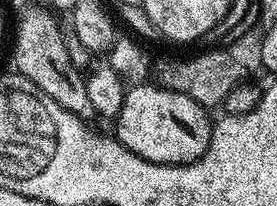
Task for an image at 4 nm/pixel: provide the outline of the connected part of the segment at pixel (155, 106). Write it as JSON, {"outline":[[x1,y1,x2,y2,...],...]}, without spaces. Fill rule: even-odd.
{"outline":[[145,82,129,87,125,91,120,113,114,117,116,124,114,135,122,146,126,146,144,160,155,164,193,164,210,146,213,121,208,120,208,114,209,109,199,105,193,98,163,88,156,82]]}

